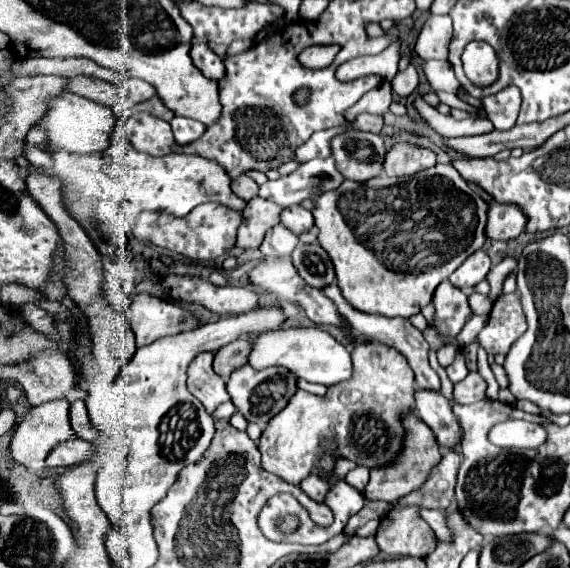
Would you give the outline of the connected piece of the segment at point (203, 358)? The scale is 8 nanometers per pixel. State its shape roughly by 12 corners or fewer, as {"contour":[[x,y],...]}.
{"contour":[[214,352],[190,362],[188,390],[214,412],[230,400],[224,380],[212,370]]}

